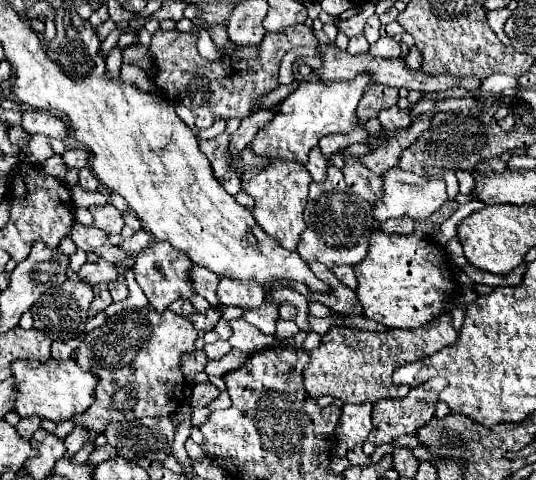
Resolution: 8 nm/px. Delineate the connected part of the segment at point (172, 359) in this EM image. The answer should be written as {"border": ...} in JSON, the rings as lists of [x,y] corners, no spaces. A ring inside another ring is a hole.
{"border":[[[147,305],[115,313],[113,317],[107,319],[103,327],[85,333],[85,339],[77,349],[75,355],[77,365],[97,375],[97,387],[93,405],[81,415],[73,415],[71,421],[79,427],[85,427],[101,435],[109,423],[121,423],[141,417],[169,417],[177,413],[179,405],[185,399],[185,377],[181,373],[181,359],[183,355],[195,351],[195,341],[197,341],[197,329],[191,325],[191,321],[183,319],[171,309],[157,313],[153,307]]]}

